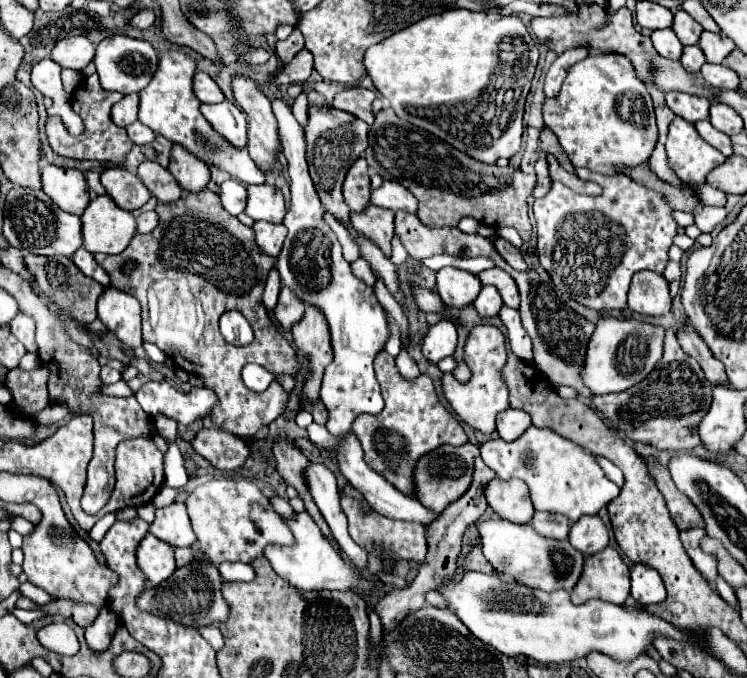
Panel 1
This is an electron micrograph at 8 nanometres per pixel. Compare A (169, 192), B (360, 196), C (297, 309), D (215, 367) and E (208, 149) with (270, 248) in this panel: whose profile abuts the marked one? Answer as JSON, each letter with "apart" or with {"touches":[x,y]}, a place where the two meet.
{"A":"apart","B":"apart","C":"apart","D":{"touches":[259,246]},"E":"apart"}

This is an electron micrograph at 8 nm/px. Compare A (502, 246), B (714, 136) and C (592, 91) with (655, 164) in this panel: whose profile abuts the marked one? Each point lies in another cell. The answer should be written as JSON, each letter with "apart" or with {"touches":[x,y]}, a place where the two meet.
{"A":"apart","B":"apart","C":{"touches":[652,151]}}

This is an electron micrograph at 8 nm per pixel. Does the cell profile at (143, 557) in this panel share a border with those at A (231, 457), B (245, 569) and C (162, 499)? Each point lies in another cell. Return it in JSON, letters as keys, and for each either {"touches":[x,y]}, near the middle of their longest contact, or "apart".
{"A":"apart","B":"apart","C":"apart"}

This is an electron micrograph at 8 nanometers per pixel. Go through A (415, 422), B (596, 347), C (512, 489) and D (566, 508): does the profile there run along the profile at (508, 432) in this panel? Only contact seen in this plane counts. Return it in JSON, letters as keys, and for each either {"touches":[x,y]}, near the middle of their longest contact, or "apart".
{"A":"apart","B":"apart","C":"apart","D":{"touches":[515,438]}}

